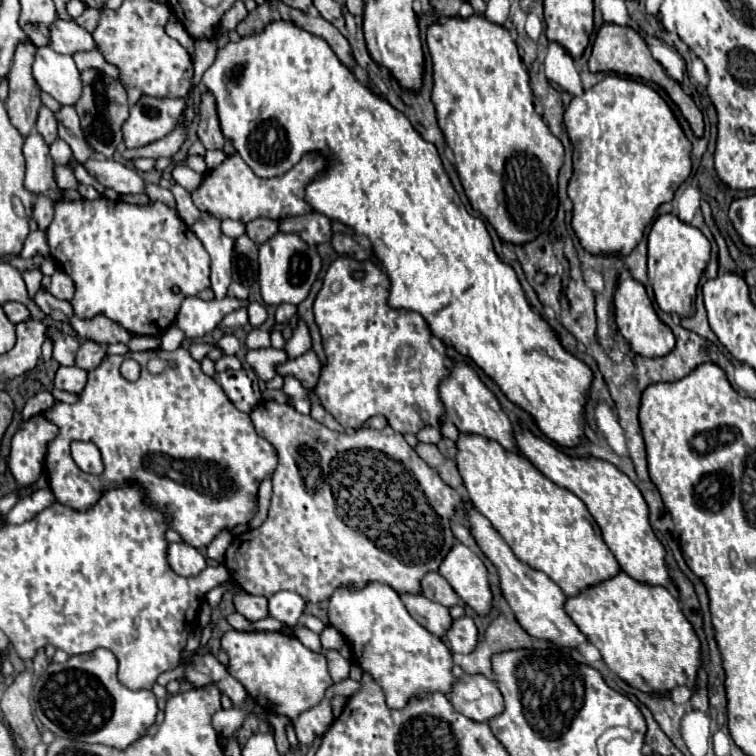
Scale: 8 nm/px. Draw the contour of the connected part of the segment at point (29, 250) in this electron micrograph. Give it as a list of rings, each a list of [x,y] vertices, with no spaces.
[[[34,231],[26,237],[24,241],[24,247],[20,251],[20,257],[24,259],[30,259],[34,255],[40,255],[40,257],[48,257],[48,241],[44,239],[44,231]]]

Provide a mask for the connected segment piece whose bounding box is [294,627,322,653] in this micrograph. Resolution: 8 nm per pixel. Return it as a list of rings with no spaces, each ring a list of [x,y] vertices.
[[[294,627],[296,629],[296,637],[310,649],[310,651],[314,651],[314,653],[322,653],[322,645],[320,645],[320,637],[316,635],[316,633],[312,633],[310,629],[306,629],[306,627]]]

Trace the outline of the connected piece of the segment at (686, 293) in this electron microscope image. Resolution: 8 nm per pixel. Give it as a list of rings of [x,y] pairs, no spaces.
[[[660,215],[647,236],[647,271],[654,299],[664,313],[676,313],[678,317],[694,315],[694,297],[700,277],[710,261],[710,241],[700,229],[682,223],[676,215]]]

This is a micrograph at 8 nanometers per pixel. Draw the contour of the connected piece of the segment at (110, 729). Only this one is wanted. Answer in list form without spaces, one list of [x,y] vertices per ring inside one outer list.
[[[94,649],[86,655],[72,655],[66,663],[50,663],[46,671],[42,671],[34,681],[34,715],[40,723],[50,729],[56,737],[82,741],[82,743],[102,743],[108,747],[124,749],[128,743],[146,735],[146,729],[154,723],[158,705],[152,691],[130,691],[116,677],[116,657],[108,649]]]

